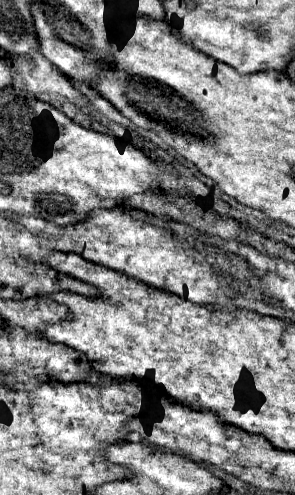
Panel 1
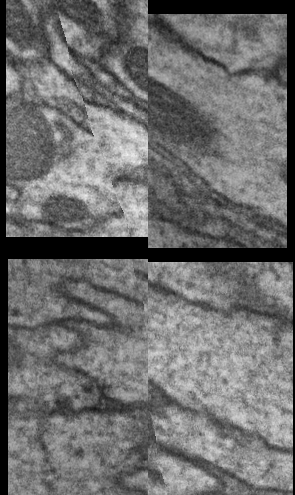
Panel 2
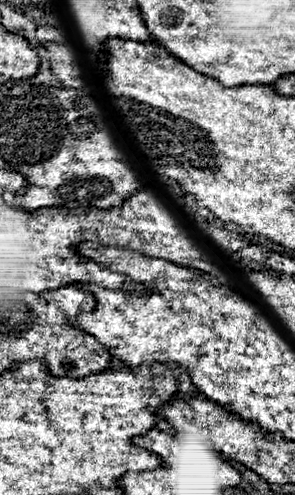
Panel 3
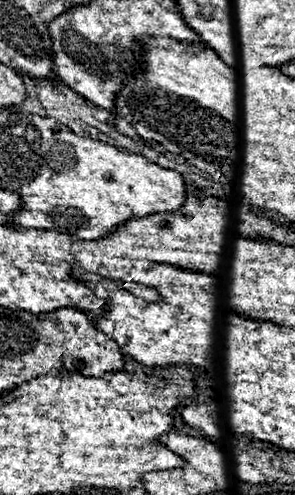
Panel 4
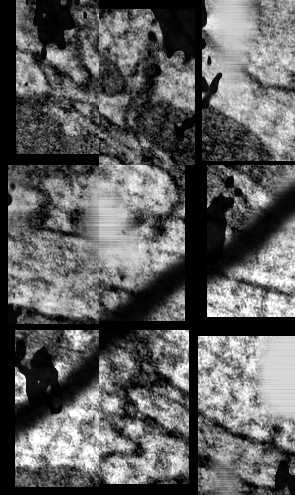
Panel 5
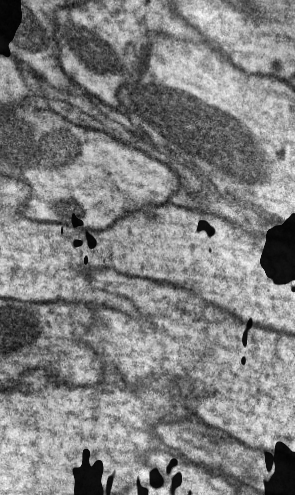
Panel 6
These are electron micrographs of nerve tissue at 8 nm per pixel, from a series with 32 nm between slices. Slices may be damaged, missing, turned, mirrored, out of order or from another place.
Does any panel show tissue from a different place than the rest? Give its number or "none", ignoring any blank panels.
none

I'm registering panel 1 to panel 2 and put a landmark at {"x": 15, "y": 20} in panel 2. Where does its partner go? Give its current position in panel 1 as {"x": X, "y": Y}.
{"x": 7, "y": 15}

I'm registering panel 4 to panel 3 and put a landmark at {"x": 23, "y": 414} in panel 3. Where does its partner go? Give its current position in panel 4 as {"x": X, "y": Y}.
{"x": 34, "y": 410}

